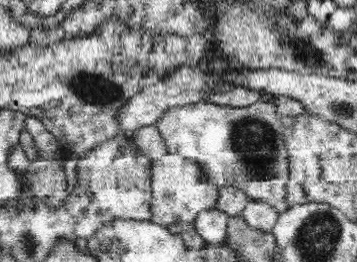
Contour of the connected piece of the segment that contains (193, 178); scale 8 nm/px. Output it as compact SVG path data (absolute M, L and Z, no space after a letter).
M164 154L152 161L151 177L151 201L150 201L150 222L177 229L182 224L194 223L198 214L203 210L210 210L217 206L219 187L211 184L202 174L202 167L198 162L190 158L183 158L178 154Z

